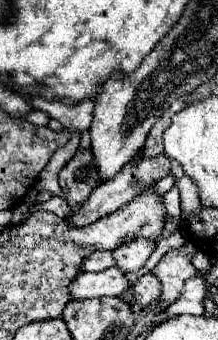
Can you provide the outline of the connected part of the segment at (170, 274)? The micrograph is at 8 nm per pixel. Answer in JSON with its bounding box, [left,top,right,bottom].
[152,242,198,310]

